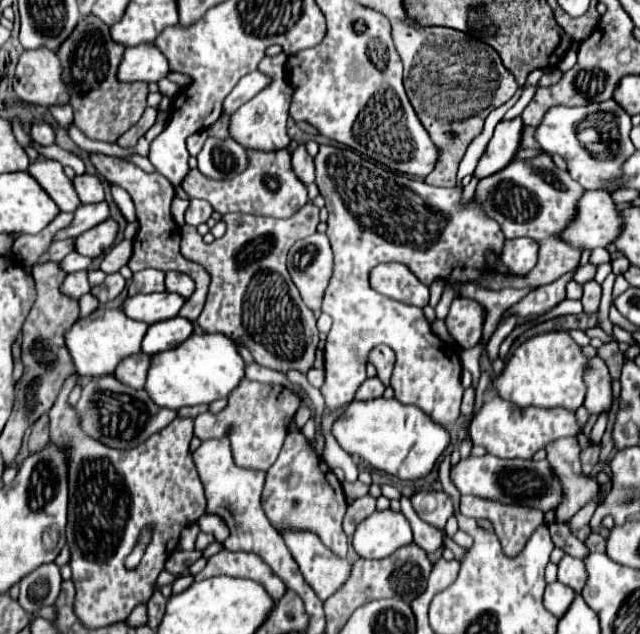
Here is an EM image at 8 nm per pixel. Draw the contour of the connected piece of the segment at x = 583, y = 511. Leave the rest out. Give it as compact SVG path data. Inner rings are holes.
M590 500L586 506L582 506L582 508L572 516L572 520L570 520L570 528L574 530L574 528L582 528L582 526L586 526L586 524L590 522L590 518L592 518L596 506L598 506L596 500Z

